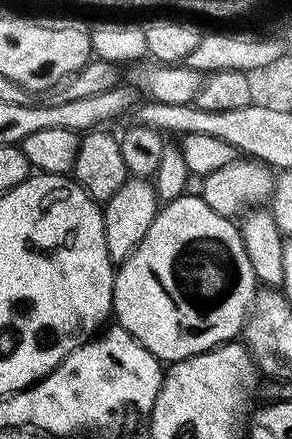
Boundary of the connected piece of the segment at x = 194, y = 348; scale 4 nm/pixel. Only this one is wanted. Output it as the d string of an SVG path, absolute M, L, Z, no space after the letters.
M186 195L166 202L160 208L159 213L149 227L149 231L145 231L145 239L141 239L139 246L118 266L114 279L115 286L113 287L113 295L109 298L109 305L115 308L115 317L119 320L116 321L118 328L129 331L129 335L133 335L133 339L137 339L137 343L141 343L141 347L145 347L145 351L149 351L161 363L189 359L193 355L218 350L218 345L223 345L226 341L232 340L231 342L234 342L243 332L243 326L251 314L257 292L256 275L253 265L249 261L249 254L245 249L240 226L232 218L213 211L213 207L209 207L209 203L205 203L203 197L189 197Z

